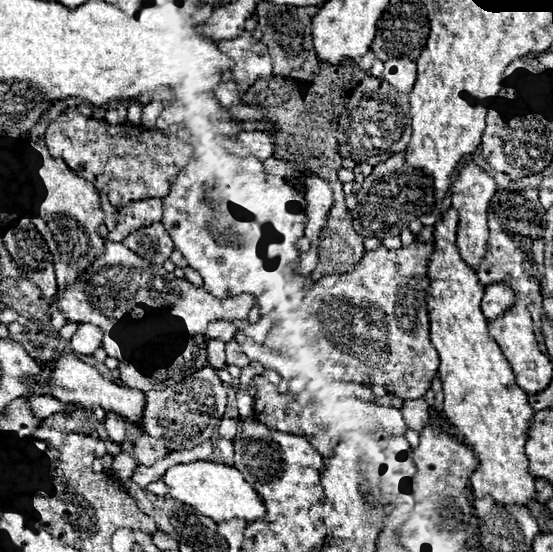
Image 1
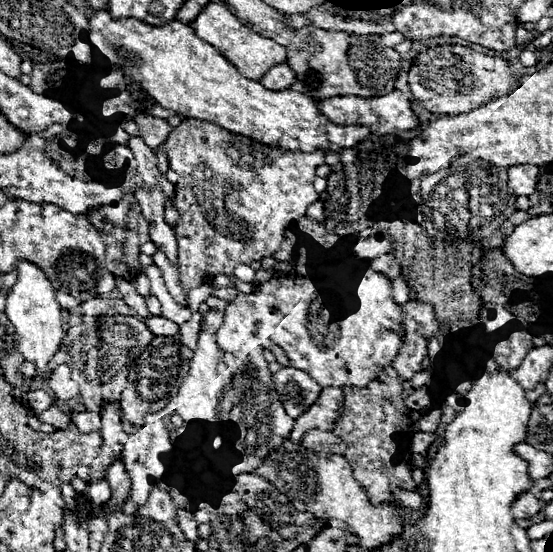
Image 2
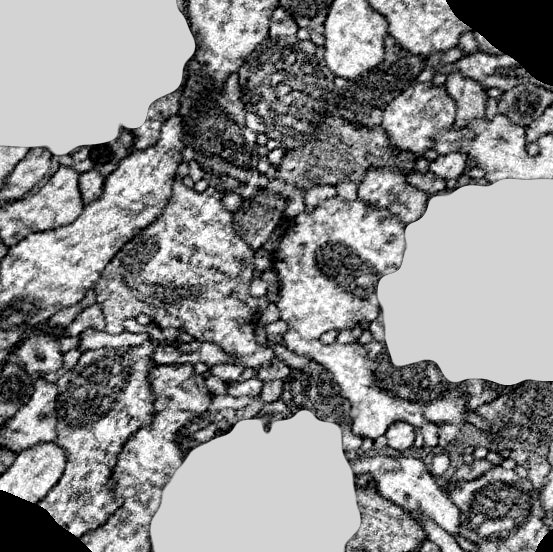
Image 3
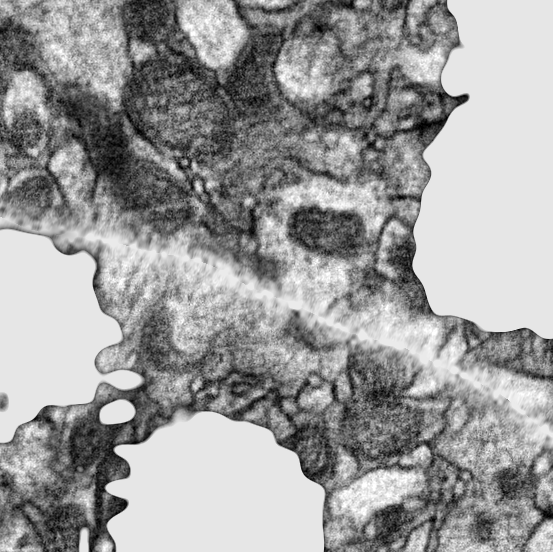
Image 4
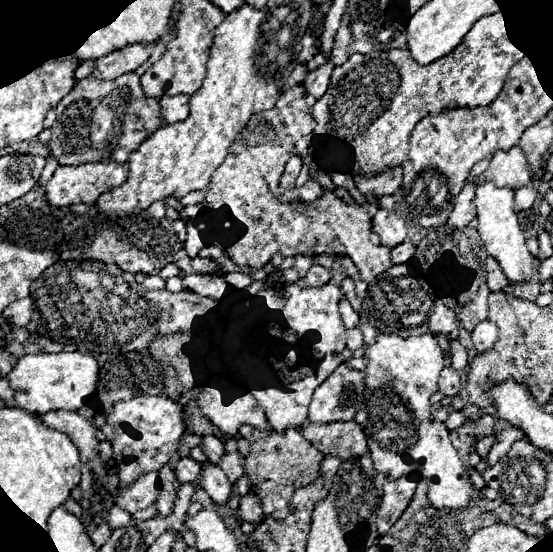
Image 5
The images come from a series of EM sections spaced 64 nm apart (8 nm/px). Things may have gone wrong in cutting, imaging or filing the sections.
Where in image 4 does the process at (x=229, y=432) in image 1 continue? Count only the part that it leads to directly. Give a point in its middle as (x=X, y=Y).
(x=345, y=472)

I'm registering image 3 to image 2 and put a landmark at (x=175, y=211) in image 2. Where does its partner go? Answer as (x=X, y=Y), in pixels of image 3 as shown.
(x=173, y=328)

